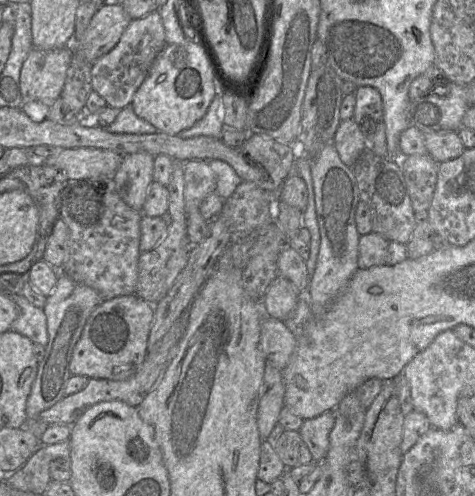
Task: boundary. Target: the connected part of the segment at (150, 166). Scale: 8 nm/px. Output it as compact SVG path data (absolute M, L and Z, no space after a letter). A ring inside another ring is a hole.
M148 152L123 156L112 179L123 201L132 209L142 211L148 189L154 181L154 156Z

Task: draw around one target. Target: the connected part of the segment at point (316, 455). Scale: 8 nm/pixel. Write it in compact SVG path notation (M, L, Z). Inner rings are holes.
M334 410L303 421L299 433L302 442L307 445L312 454L313 462L320 463L324 459L329 446L329 434L334 423Z

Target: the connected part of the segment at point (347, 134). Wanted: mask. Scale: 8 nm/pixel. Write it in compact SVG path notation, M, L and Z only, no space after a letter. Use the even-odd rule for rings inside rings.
M352 118L340 119L333 144L341 160L352 167L360 153L365 150L365 137L360 125Z

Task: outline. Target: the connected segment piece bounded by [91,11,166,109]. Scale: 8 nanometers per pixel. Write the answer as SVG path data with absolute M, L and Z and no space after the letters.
M158 11L132 19L118 43L107 54L92 63L92 90L101 95L108 106L123 109L131 105L133 96L145 80L151 64L165 45L165 29Z

